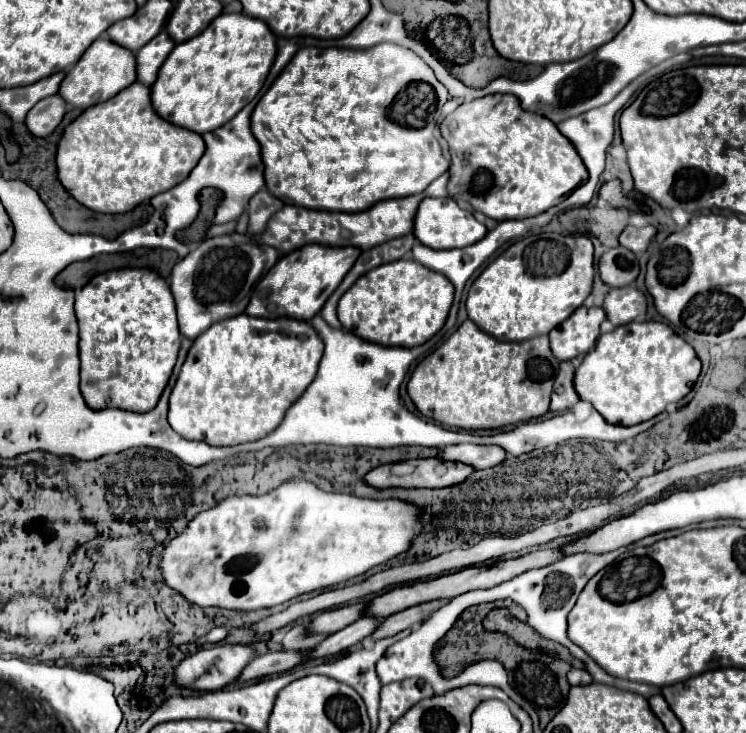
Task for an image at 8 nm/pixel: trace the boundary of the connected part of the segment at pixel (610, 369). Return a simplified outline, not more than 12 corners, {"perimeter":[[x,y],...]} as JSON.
{"perimeter":[[667,323],[597,339],[575,389],[635,425],[681,401],[701,373]]}

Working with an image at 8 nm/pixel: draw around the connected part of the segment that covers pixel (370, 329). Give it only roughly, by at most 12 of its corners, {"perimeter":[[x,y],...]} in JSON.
{"perimeter":[[399,259],[341,297],[341,325],[417,347],[445,325],[453,285]]}

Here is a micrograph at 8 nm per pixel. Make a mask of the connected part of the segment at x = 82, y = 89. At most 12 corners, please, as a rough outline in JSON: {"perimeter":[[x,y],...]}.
{"perimeter":[[99,37],[59,95],[79,109],[135,81],[135,55]]}

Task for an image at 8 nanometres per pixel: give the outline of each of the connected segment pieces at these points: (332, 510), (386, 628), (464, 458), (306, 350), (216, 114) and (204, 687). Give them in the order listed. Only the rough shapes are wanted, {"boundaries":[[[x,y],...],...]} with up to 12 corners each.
{"boundaries":[[[291,479],[227,497],[161,553],[201,607],[363,575],[421,529],[405,501]],[[445,599],[403,609],[385,619],[375,637],[391,637],[421,623]],[[447,445],[439,459],[487,469],[507,453],[497,445]],[[233,317],[169,397],[185,439],[263,439],[317,373],[305,321]],[[221,13],[175,45],[151,85],[159,117],[195,131],[261,91],[277,37]],[[215,645],[183,659],[177,683],[217,691],[237,681],[251,645]]]}

